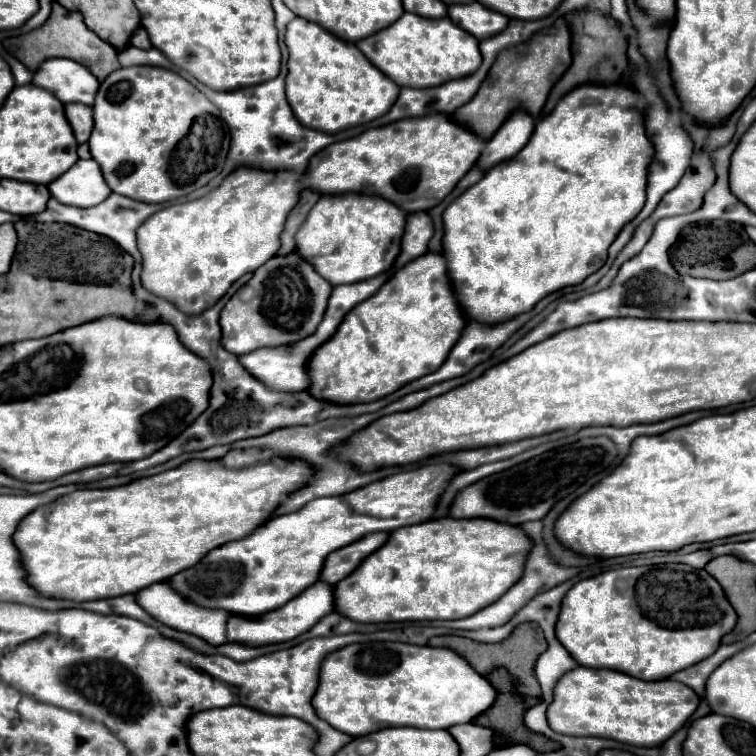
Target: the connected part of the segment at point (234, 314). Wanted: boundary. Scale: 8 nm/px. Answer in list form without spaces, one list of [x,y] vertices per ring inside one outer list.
[[[299,253],[275,255],[263,263],[253,277],[243,285],[221,311],[221,343],[229,353],[245,355],[261,347],[277,347],[301,341],[315,333],[317,325],[323,321],[329,295],[333,285],[325,281],[315,267]]]

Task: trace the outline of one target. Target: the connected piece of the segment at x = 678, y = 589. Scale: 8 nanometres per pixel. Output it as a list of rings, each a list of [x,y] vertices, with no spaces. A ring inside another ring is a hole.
[[[673,563],[663,567],[627,567],[599,573],[575,583],[563,597],[555,625],[559,643],[583,667],[625,671],[637,679],[657,681],[713,655],[719,641],[737,623],[721,585],[705,571]]]

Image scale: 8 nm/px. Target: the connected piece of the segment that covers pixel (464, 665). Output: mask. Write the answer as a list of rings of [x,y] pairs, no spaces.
[[[369,641],[345,645],[329,653],[319,671],[319,685],[313,697],[315,713],[327,721],[333,729],[347,733],[351,737],[363,737],[385,727],[419,727],[419,729],[449,729],[449,725],[459,725],[475,719],[495,701],[495,689],[475,671],[471,665],[453,653],[451,649],[439,647],[419,647],[409,643],[393,641]]]

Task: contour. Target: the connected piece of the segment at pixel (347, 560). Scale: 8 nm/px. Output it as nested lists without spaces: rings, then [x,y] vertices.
[[[373,533],[339,551],[333,551],[327,557],[325,569],[321,573],[321,581],[333,583],[333,585],[339,583],[349,573],[353,573],[365,557],[369,557],[373,551],[377,551],[377,547],[381,547],[387,539],[389,539],[389,533]]]

